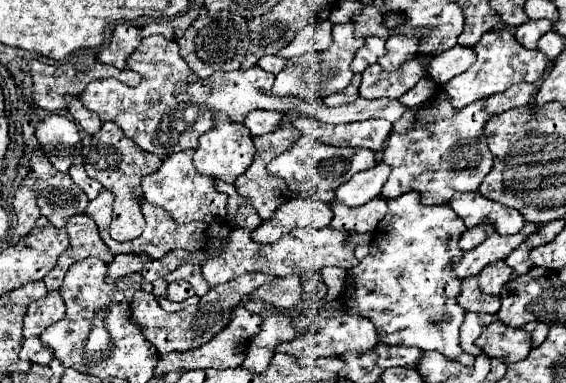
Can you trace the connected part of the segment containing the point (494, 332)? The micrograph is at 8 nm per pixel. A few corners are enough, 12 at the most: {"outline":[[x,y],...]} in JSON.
{"outline":[[494,320],[476,340],[506,364],[530,354],[530,334]]}

